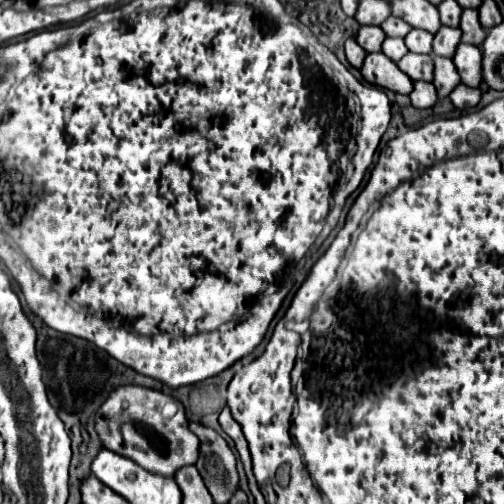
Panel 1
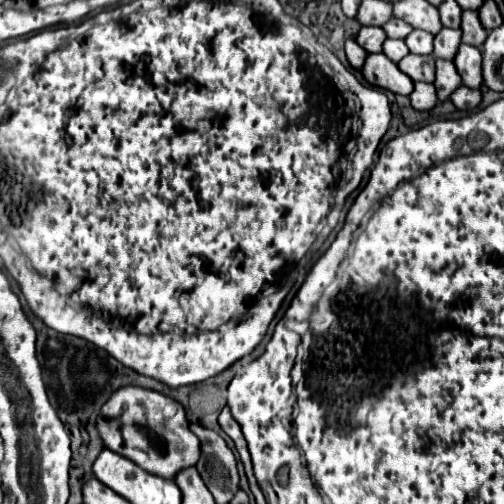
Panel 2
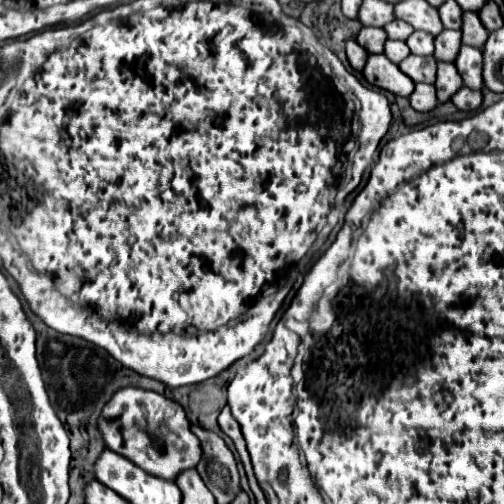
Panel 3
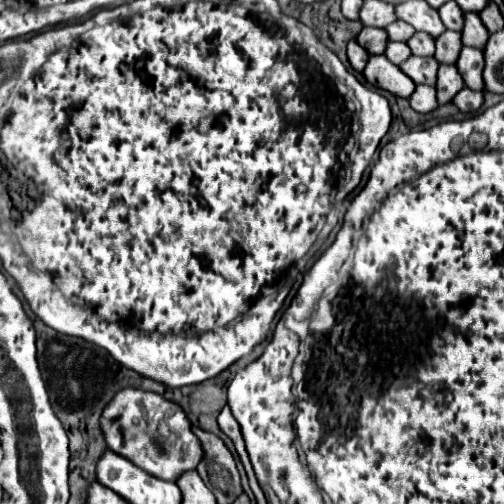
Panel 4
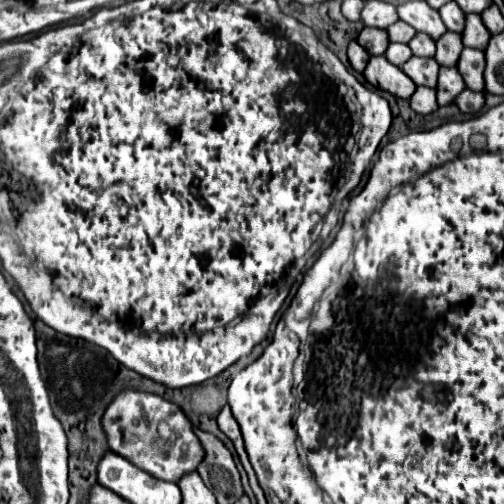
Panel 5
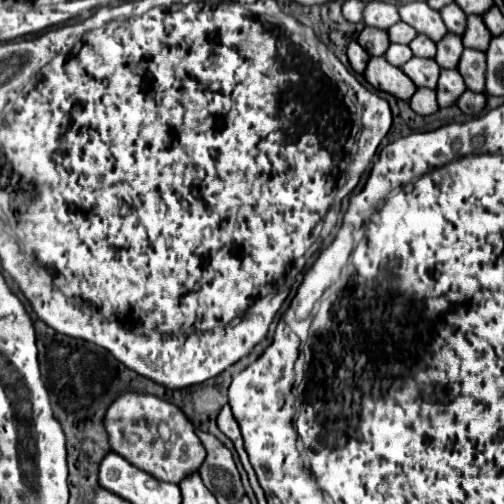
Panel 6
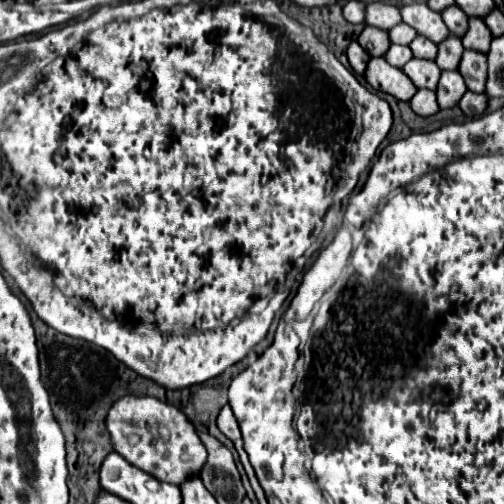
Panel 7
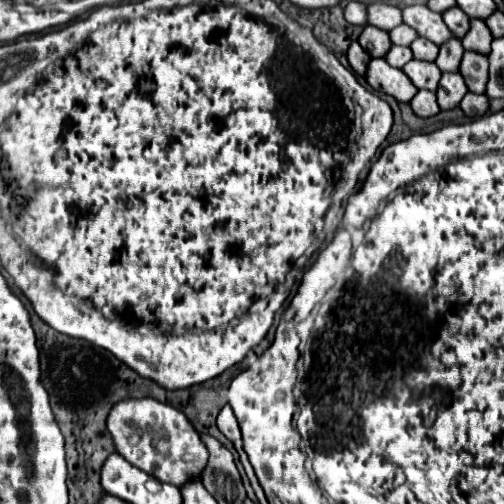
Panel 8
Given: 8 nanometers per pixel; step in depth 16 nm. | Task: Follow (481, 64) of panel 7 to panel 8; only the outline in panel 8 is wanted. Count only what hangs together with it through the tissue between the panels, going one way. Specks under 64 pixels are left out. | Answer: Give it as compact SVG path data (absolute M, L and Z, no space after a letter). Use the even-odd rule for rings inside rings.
M466 50L462 56L460 74L466 80L468 90L472 90L474 94L482 94L486 90L486 82L488 82L488 58L480 52Z

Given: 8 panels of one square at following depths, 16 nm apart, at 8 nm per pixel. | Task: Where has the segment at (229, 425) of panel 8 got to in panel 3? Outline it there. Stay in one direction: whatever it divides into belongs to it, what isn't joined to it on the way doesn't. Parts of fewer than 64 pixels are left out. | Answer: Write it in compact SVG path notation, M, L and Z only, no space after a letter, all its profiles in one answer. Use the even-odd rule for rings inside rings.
M228 406L220 412L220 416L218 416L218 424L220 424L222 432L226 432L226 434L232 438L232 442L234 442L234 446L236 446L236 450L238 450L238 454L240 454L242 462L244 462L244 464L248 464L246 440L244 440L242 432L240 432L240 424L232 418L232 414L230 414L230 408L228 408Z

